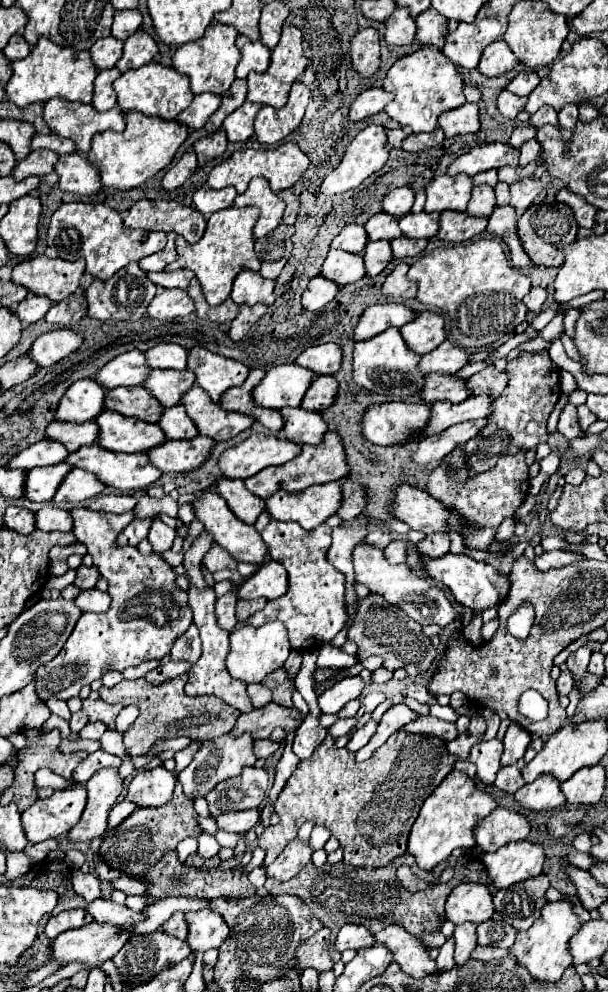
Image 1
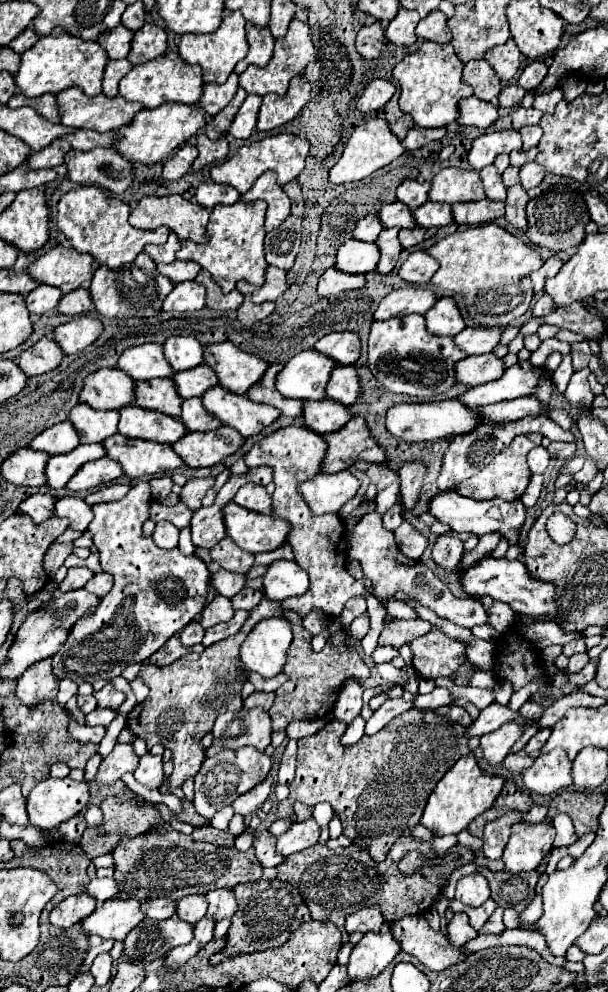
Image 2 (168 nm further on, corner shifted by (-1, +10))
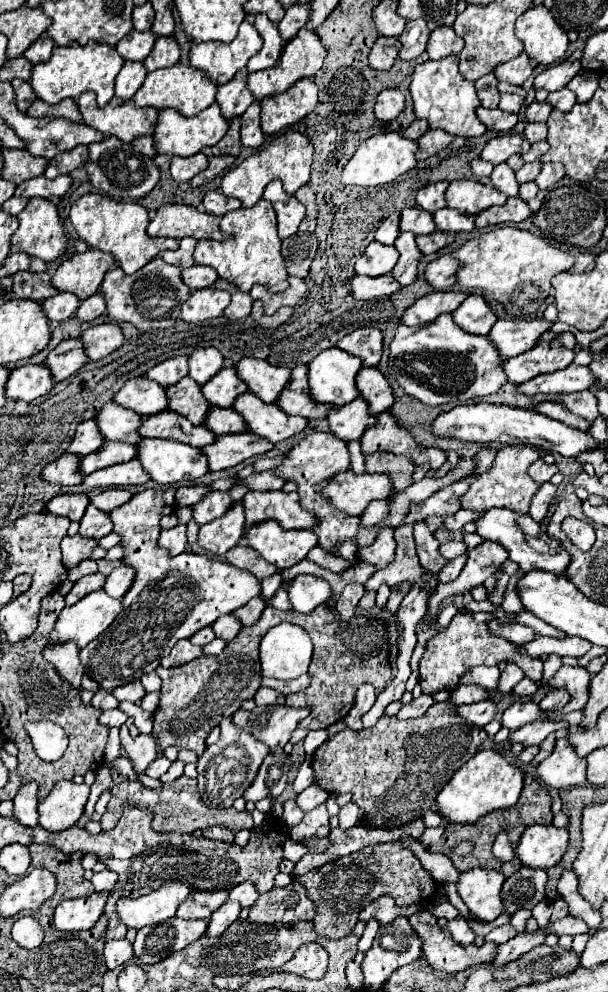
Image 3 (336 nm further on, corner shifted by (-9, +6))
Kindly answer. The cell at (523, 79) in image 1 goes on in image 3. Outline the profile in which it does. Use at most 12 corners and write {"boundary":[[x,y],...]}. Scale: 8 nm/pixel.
{"boundary":[[580,61],[546,67],[536,89],[558,91],[582,69]]}

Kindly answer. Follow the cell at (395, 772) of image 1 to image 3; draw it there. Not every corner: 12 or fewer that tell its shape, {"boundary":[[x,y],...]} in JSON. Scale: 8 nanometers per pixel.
{"boundary":[[454,703],[312,759],[378,829],[422,817],[486,739]]}

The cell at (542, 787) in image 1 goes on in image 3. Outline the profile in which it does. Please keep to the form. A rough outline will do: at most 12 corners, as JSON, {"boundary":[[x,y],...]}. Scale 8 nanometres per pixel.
{"boundary":[[568,735],[538,765],[550,789],[586,783],[586,759],[576,755]]}

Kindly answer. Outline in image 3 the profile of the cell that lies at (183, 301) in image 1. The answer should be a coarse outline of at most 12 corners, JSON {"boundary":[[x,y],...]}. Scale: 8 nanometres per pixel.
{"boundary":[[194,291],[180,319],[202,323],[216,319],[230,303],[228,291]]}

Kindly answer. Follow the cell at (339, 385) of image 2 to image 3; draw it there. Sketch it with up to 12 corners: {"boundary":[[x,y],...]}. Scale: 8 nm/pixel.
{"boundary":[[376,367],[360,369],[356,383],[372,415],[386,413],[392,387]]}

